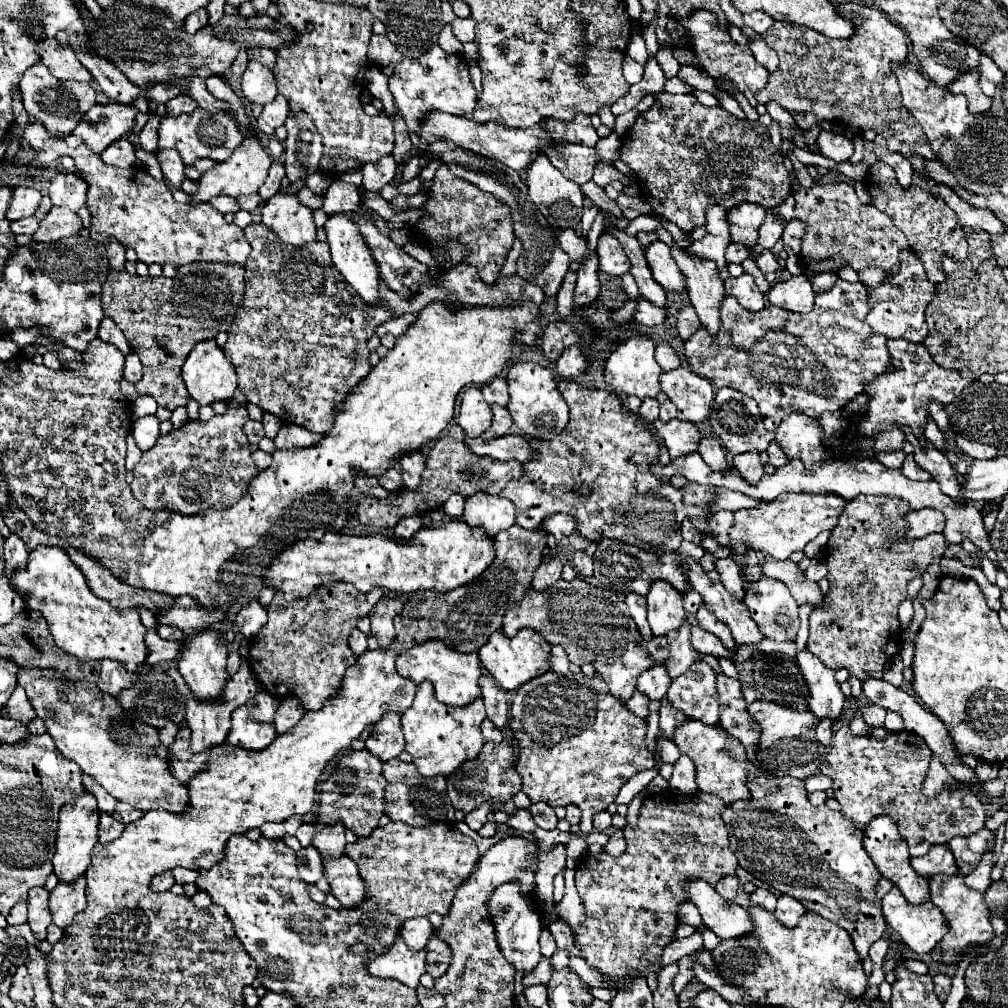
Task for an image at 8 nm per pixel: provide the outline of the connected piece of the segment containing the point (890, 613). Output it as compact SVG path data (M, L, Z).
M859 495L859 497L851 499L851 501L847 501L845 511L839 515L839 523L837 523L837 527L833 529L833 533L831 533L827 545L825 545L825 561L827 561L827 567L829 567L827 579L829 579L831 587L829 587L829 591L827 591L827 595L825 595L825 603L823 603L823 607L813 609L813 613L809 615L809 623L811 623L811 627L809 627L807 649L813 651L813 653L815 653L827 667L845 667L845 669L847 669L853 677L857 677L857 679L867 679L867 677L883 679L883 667L885 667L885 663L887 663L893 655L897 655L897 651L901 649L901 635L899 635L901 631L899 631L899 621L897 621L897 607L907 599L907 587L905 587L905 585L907 585L911 579L921 577L921 575L925 573L925 569L929 567L929 563L931 563L935 557L943 557L945 549L949 547L949 543L947 543L947 539L945 539L943 533L933 533L933 535L927 535L927 537L923 537L923 539L903 539L903 541L901 541L901 539L895 539L893 545L891 545L891 551L889 551L889 549L885 547L887 535L891 533L891 537L893 537L893 531L899 533L899 529L901 529L901 525L903 525L903 521L901 521L901 513L903 513L903 511L907 513L907 511L909 511L909 505L907 505L905 501L895 499L895 497Z

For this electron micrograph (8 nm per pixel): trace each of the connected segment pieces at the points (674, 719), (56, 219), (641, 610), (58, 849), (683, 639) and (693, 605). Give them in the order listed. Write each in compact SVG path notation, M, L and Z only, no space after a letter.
M661 699L661 711L659 711L659 729L667 739L673 739L675 729L687 721L687 715L673 709L667 699Z
M53 207L47 217L39 223L37 233L31 237L33 243L51 243L63 237L71 237L81 229L81 219L67 207Z
M631 591L631 593L627 593L625 603L627 603L627 607L629 607L629 613L631 613L631 617L633 617L633 621L635 621L637 629L639 629L641 637L643 637L645 641L651 639L653 633L651 633L651 629L649 629L647 617L645 617L645 597L641 597L641 595L637 595L637 593Z
M91 793L81 795L75 803L67 803L59 811L59 827L57 827L57 841L55 841L55 855L53 855L53 873L61 883L73 883L79 879L91 863L91 849L97 843L97 823L99 823L99 809L97 801Z
M685 619L683 625L679 627L679 631L673 631L671 633L671 639L669 639L669 645L671 645L671 657L669 661L665 663L667 671L669 671L669 677L675 679L679 677L681 673L687 671L687 667L691 667L691 663L695 663L697 659L697 651L693 649L689 637L691 637L691 623Z
M695 589L687 591L687 595L685 595L683 599L685 599L685 611L687 611L689 615L695 615L695 613L697 613L697 609L701 607L701 603L703 603L701 595L699 595Z

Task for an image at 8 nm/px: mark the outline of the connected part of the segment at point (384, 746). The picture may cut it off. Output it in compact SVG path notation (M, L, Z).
M387 713L379 723L375 723L371 737L365 741L367 751L371 755L379 757L383 763L389 759L395 759L403 747L403 729L401 729L401 715L399 713Z

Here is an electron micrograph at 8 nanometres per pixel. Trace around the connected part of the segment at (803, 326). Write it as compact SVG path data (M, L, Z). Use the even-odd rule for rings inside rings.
M839 279L839 281L833 285L831 291L817 295L817 297L815 297L815 307L813 307L813 311L807 313L807 315L803 315L803 313L793 313L793 311L785 311L785 309L773 307L773 305L769 305L769 307L765 307L765 309L761 309L761 311L747 311L747 309L743 309L733 297L725 297L723 303L721 303L721 331L719 331L719 335L713 339L713 337L701 327L691 339L685 341L685 353L683 353L683 355L685 355L685 361L687 361L689 369L695 371L695 373L701 375L701 377L707 377L707 379L711 381L713 387L733 387L733 389L745 393L747 397L753 397L753 399L757 401L757 405L759 405L761 417L765 419L767 431L777 429L777 425L781 423L781 419L783 419L785 415L793 413L793 411L805 413L805 415L809 415L809 417L819 417L819 415L823 415L825 411L839 411L839 409L841 409L843 405L847 405L855 395L863 393L863 385L865 385L867 381L875 379L877 375L881 375L883 371L887 371L887 367L891 365L891 355L889 355L889 349L887 349L887 339L885 339L883 335L879 335L879 333L873 333L871 327L865 323L865 315L869 313L867 297L869 297L869 295L867 295L867 287L865 287L863 283L847 283L847 281L843 281L843 279Z

